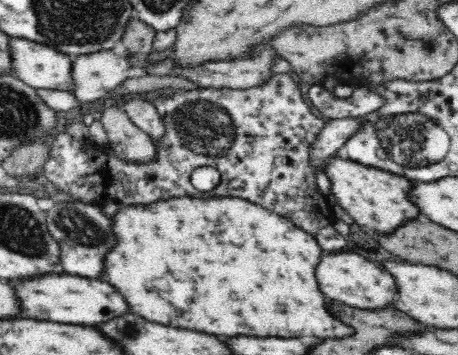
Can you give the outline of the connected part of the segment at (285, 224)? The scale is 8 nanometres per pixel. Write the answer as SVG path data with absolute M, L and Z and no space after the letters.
M214 197L214 199L172 199L168 203L156 203L152 207L130 207L121 205L120 210L114 215L116 223L116 233L120 237L120 245L110 253L108 257L108 275L106 279L128 299L132 309L140 313L144 319L154 321L154 323L164 323L170 327L178 329L192 329L200 333L210 333L210 335L226 335L226 337L320 337L320 339L344 339L354 335L354 327L346 325L344 321L336 319L334 313L330 311L328 297L320 291L318 277L316 277L316 267L320 259L324 257L324 249L318 245L316 237L306 233L304 229L298 227L290 218L278 215L262 206L254 205L249 201L232 197Z

